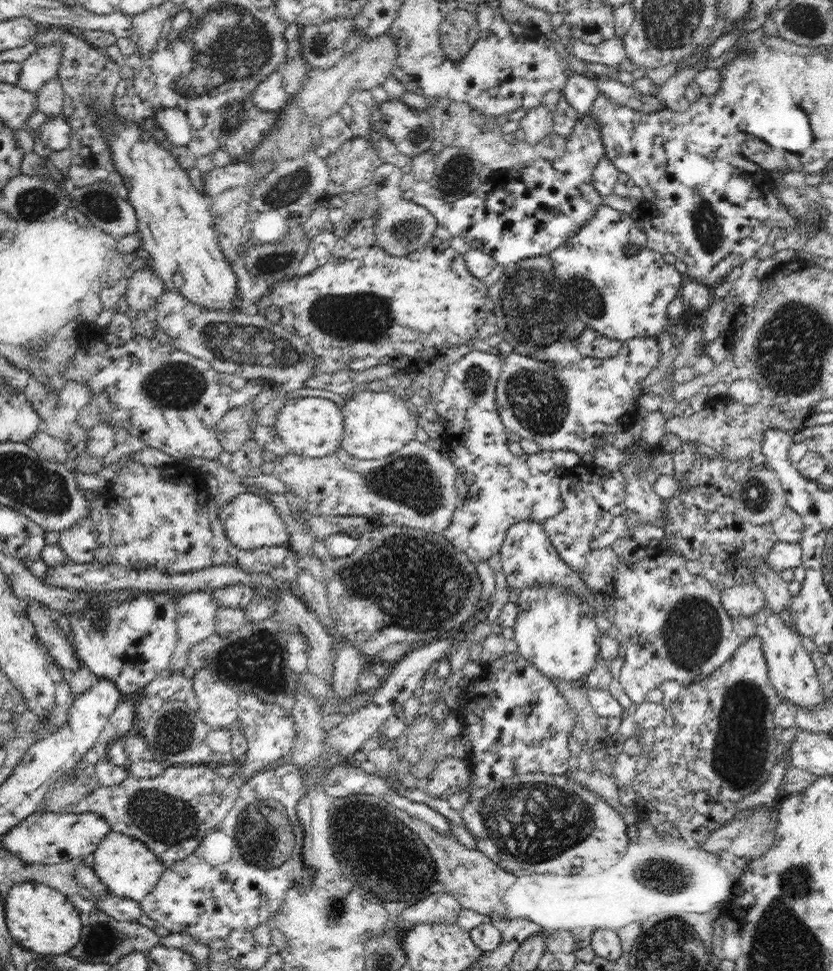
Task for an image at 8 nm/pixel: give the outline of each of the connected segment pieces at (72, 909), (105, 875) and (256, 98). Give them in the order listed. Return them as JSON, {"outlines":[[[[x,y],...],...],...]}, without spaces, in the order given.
{"outlines":[[[[32,881],[14,883],[2,895],[1,904],[12,939],[24,949],[38,955],[66,954],[80,939],[84,913],[58,889]]],[[[112,831],[100,843],[99,848],[89,857],[89,863],[107,892],[137,903],[152,892],[166,869],[146,844]]],[[[278,70],[271,72],[252,92],[252,106],[260,112],[279,113],[289,102],[284,79]]]]}

